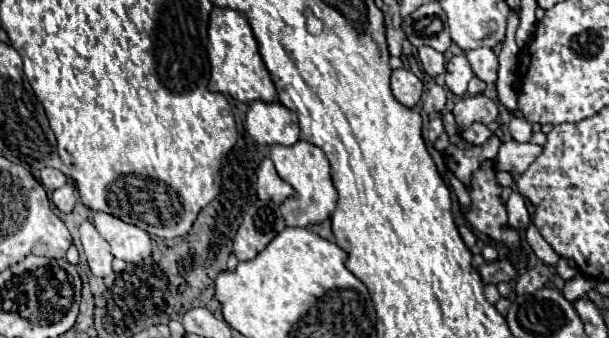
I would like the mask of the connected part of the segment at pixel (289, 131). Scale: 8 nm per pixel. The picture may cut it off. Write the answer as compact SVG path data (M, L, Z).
M254 100L246 112L246 130L258 144L290 146L300 138L298 116L280 102Z

